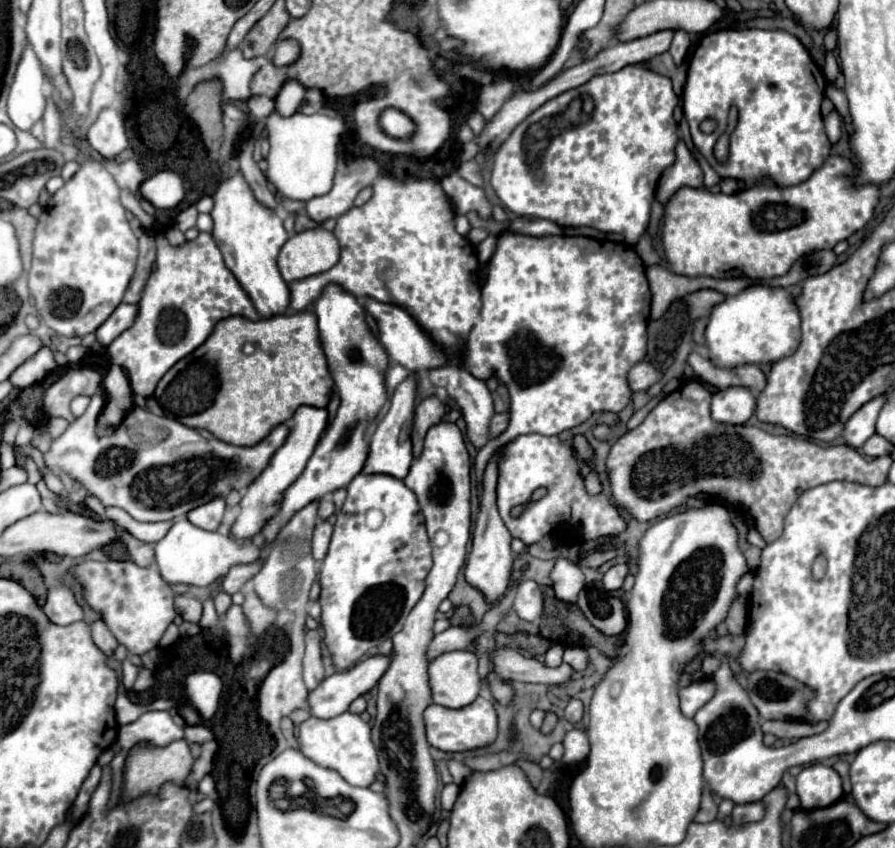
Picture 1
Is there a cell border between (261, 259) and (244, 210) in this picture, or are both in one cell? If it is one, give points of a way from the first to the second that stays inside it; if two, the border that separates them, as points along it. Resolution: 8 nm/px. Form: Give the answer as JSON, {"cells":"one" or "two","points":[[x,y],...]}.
{"cells":"one","points":[[257,228]]}

